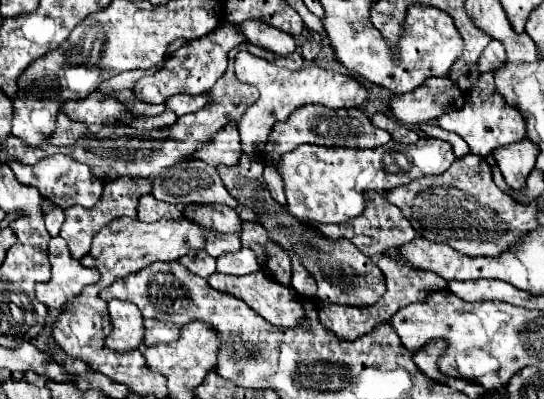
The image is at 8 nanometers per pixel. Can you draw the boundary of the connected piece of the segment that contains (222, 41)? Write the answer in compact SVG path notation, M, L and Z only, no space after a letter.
M220 21L220 25L212 33L198 37L196 41L188 41L180 49L176 49L166 59L166 63L160 71L138 79L134 85L134 95L146 103L164 103L170 95L176 95L176 93L188 93L188 95L208 93L226 71L228 51L236 45L242 45L244 41L248 41L248 39L244 37L240 25L230 23L230 21Z

